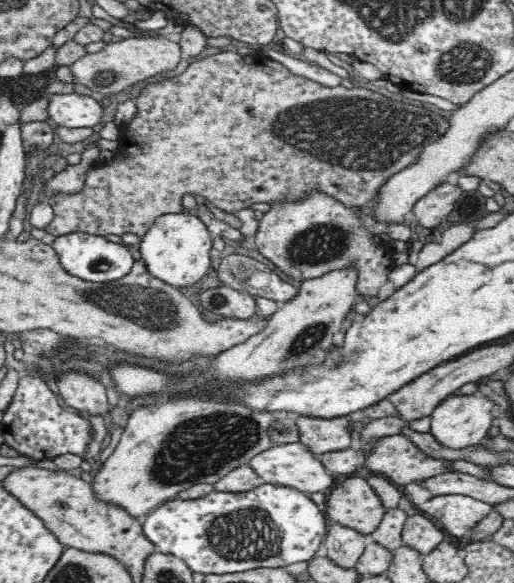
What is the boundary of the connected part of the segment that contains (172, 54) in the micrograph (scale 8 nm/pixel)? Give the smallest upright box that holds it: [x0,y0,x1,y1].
[70,36,181,96]

